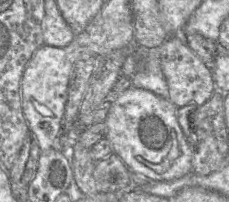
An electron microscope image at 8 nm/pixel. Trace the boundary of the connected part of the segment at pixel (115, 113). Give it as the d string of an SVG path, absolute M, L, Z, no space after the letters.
M130 86L117 96L110 96L111 107L104 123L113 153L130 171L152 180L170 181L192 171L192 150L179 126L175 106L169 99L149 90Z

